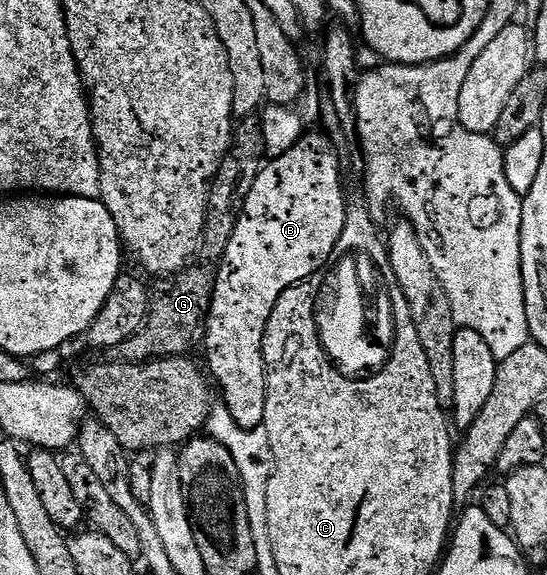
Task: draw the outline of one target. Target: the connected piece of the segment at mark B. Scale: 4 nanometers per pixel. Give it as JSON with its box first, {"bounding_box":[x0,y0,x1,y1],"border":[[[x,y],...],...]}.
{"bounding_box":[203,132,347,429],"border":[[[310,132],[308,135],[302,136],[296,145],[291,147],[291,151],[287,151],[283,155],[272,158],[257,174],[255,179],[255,187],[251,187],[251,195],[247,195],[247,203],[241,212],[241,218],[237,220],[235,231],[231,235],[231,243],[227,243],[227,251],[221,260],[221,268],[217,271],[217,282],[215,283],[215,295],[211,299],[211,307],[209,308],[209,320],[205,322],[205,340],[203,342],[203,350],[205,349],[205,357],[209,360],[207,364],[207,373],[215,382],[216,388],[219,390],[220,400],[227,407],[227,411],[231,411],[235,423],[239,423],[239,427],[244,429],[260,429],[265,423],[265,408],[267,407],[267,395],[265,394],[265,356],[263,355],[263,335],[267,323],[271,319],[271,311],[275,307],[275,303],[279,303],[279,299],[283,295],[283,291],[287,291],[292,285],[298,285],[301,281],[308,281],[317,273],[331,258],[338,252],[337,244],[343,235],[343,227],[345,226],[345,211],[347,208],[347,196],[341,190],[341,161],[337,158],[334,142],[330,140],[324,132]]]}

